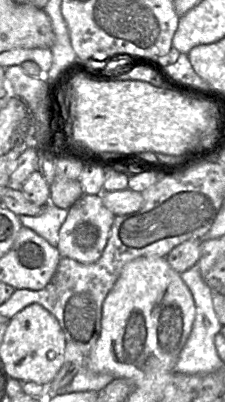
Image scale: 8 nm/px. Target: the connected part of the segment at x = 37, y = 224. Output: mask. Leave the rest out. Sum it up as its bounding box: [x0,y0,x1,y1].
[19,202,68,247]

